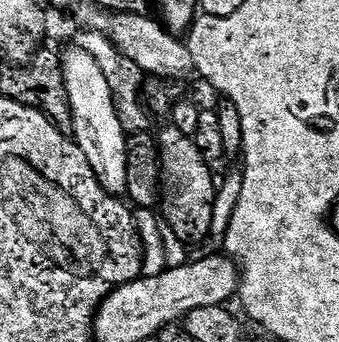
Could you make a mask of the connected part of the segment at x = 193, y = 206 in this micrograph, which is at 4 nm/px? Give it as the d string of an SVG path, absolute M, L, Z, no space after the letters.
M165 126L158 135L160 150L160 183L162 185L162 212L163 223L178 238L185 242L191 240L204 240L212 236L212 223L214 222L214 202L218 180L206 166L202 158L202 150L198 150L195 139L182 130Z

